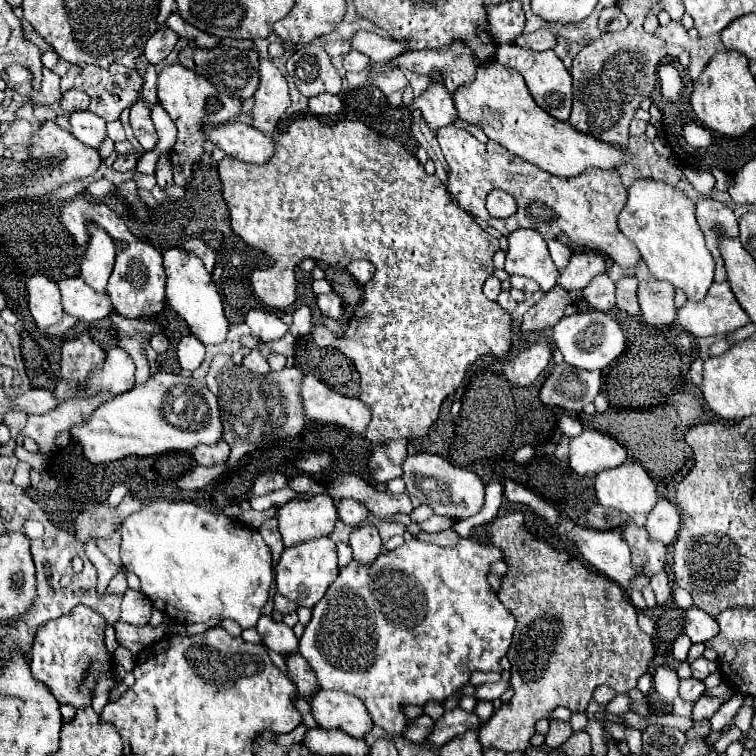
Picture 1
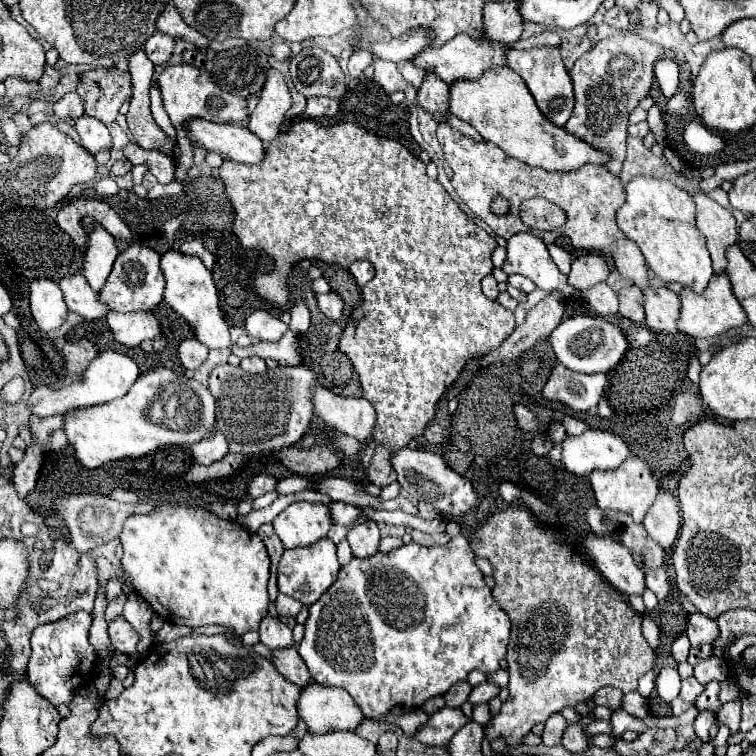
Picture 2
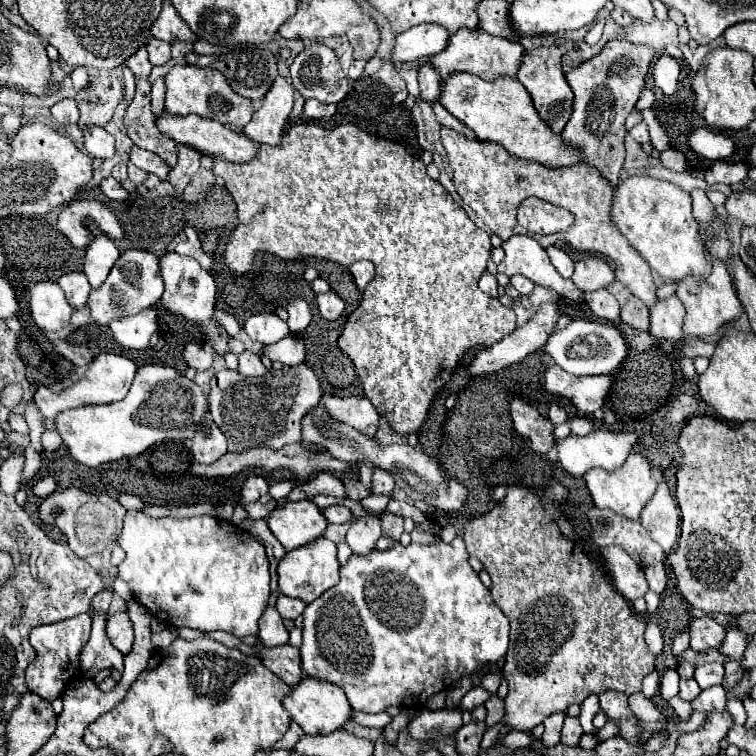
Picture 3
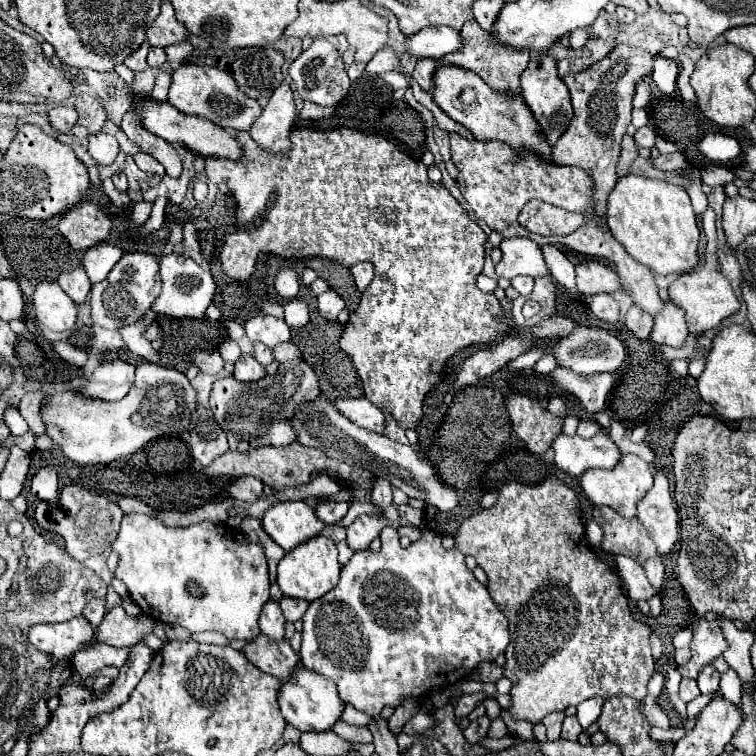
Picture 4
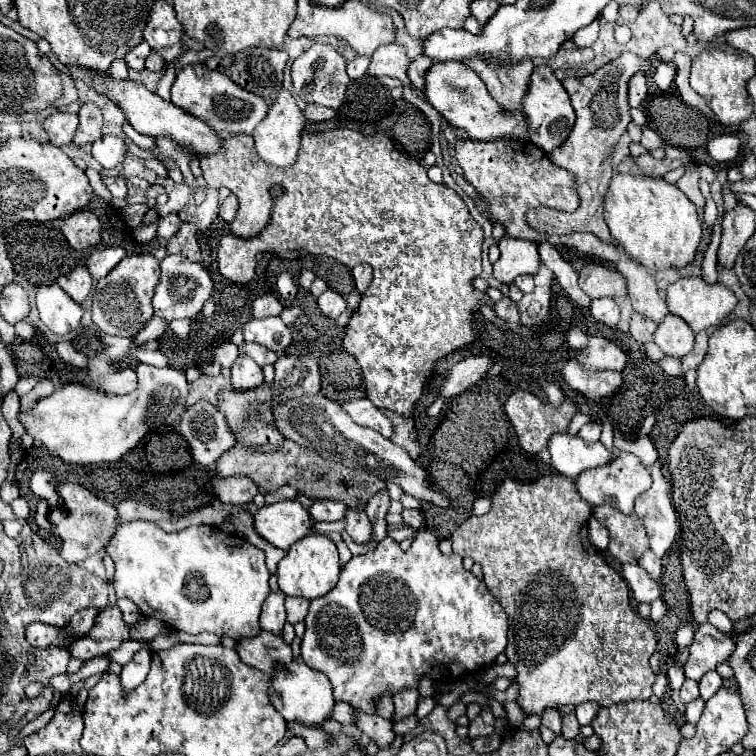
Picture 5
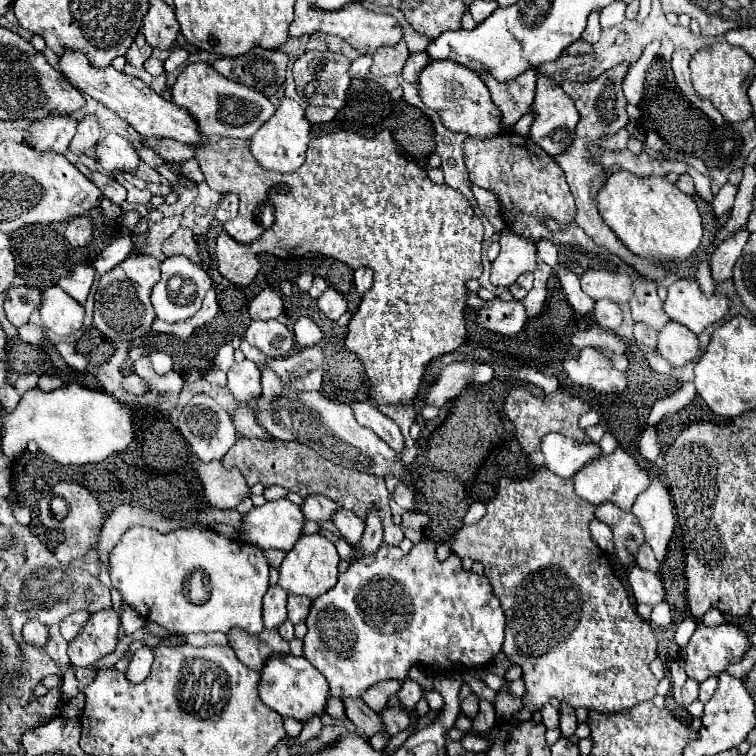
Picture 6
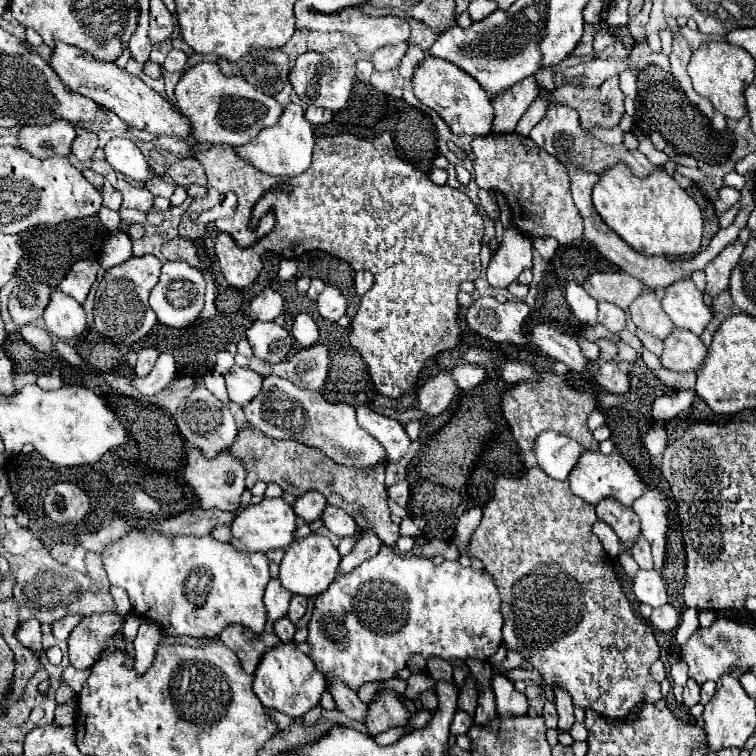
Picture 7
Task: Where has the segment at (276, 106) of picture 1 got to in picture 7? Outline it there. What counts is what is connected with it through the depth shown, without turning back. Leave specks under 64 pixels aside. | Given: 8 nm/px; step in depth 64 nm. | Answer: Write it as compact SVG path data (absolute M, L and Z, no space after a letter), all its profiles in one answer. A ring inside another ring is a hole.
M290 102L284 108L276 126L264 128L250 144L236 148L236 154L242 160L252 164L256 170L272 176L296 176L300 172L306 172L312 164L312 152L314 152L312 126L304 118L304 110L294 102Z

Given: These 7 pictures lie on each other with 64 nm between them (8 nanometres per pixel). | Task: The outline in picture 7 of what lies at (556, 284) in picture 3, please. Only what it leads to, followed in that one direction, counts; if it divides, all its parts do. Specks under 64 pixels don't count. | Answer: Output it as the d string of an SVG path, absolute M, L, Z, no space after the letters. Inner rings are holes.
M508 228L500 248L490 258L486 270L488 282L490 286L504 290L526 268L532 268L532 242L530 238L524 238L518 228Z

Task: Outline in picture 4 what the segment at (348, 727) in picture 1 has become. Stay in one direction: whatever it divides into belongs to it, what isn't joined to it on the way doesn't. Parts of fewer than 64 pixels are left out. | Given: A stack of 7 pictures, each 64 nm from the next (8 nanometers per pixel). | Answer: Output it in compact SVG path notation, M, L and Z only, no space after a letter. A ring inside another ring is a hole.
M296 666L292 676L282 682L282 688L278 692L278 706L284 716L284 720L298 730L328 730L336 720L340 720L340 712L344 708L344 702L338 696L338 690L334 688L334 682L318 672L312 672L304 666Z

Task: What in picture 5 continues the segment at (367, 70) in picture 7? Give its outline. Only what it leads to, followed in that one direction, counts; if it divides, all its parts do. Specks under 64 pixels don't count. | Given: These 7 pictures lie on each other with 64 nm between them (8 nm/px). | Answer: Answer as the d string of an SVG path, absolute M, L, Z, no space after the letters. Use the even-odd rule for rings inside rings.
M356 56L352 62L348 62L348 76L352 80L358 80L358 78L362 78L366 74L368 66L370 66L370 58L368 56Z

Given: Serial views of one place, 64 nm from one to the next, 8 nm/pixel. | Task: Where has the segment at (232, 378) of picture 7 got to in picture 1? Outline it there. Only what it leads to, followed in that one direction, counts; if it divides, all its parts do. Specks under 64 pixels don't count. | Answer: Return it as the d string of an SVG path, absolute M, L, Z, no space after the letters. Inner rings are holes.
M252 350L252 352L242 360L242 366L246 366L248 370L252 370L252 372L256 372L256 374L268 374L268 372L270 372L266 358L260 356L256 350Z

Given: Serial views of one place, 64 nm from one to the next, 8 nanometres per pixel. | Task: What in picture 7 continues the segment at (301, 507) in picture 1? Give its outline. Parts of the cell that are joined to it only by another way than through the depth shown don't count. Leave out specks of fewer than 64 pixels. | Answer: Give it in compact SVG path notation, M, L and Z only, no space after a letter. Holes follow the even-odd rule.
M264 498L260 504L250 504L240 510L230 524L232 540L230 544L238 552L268 552L272 548L288 548L294 540L296 530L296 514L288 502L282 498Z

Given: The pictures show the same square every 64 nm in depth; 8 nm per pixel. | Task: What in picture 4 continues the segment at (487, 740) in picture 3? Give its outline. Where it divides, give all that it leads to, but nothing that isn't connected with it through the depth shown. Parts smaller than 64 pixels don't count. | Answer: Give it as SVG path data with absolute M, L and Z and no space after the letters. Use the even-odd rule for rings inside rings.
M497 718L491 722L487 736L490 738L500 739L508 734L506 724L501 718Z

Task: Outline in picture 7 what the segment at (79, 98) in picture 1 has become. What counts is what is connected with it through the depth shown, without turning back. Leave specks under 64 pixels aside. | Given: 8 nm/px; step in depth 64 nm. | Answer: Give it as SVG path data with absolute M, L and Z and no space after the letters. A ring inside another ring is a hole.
M56 120L48 126L22 128L18 134L18 148L42 160L52 156L68 156L74 138L74 126L66 124L64 120Z

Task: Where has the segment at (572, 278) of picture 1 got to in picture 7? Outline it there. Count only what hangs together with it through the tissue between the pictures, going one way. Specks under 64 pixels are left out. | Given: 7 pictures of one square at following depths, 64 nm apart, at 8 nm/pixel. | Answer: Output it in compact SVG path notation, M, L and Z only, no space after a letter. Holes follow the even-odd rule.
M596 272L590 274L582 288L598 302L610 302L626 310L646 290L644 282L626 272Z

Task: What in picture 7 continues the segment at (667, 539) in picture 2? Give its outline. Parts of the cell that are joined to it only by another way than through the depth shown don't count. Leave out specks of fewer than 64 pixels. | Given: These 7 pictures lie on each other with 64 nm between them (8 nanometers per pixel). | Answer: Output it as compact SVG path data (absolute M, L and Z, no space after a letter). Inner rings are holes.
M646 490L640 498L634 500L632 510L642 522L642 534L652 544L654 570L662 572L664 552L666 552L666 530L668 530L668 506L666 498L658 490Z

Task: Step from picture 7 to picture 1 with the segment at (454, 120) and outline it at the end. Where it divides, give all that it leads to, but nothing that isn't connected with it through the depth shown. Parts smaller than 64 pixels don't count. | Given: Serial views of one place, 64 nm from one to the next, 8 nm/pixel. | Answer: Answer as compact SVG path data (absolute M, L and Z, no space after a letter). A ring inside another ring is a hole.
M496 60L482 64L478 68L476 80L472 84L460 86L452 98L460 120L480 126L490 140L550 174L570 178L582 174L588 168L618 168L626 158L622 148L618 150L612 148L612 144L584 136L582 132L570 128L568 122L554 120L550 114L546 114L532 100L524 78L516 70L506 68Z

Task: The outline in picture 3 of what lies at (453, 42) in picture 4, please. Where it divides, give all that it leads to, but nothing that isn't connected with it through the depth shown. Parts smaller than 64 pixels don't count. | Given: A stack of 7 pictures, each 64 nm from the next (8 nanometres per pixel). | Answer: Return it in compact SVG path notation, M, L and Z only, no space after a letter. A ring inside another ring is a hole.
M420 24L396 36L392 58L400 62L424 60L436 56L438 52L444 52L448 44L450 44L450 32L444 26Z

